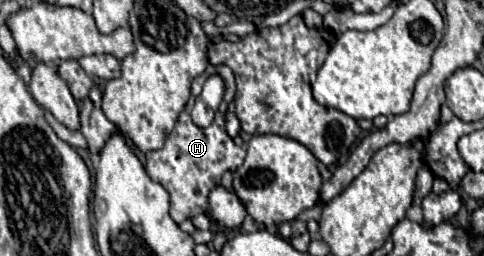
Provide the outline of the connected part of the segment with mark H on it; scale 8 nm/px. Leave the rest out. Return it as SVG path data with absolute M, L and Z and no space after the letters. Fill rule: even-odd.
M208 66L206 72L192 82L192 106L194 106L194 98L202 92L204 80L214 76L214 74L222 76L226 92L224 92L224 98L222 98L212 124L208 128L198 128L192 122L190 112L182 112L176 120L174 130L168 134L164 148L152 150L152 152L146 154L146 172L152 180L156 180L158 184L162 184L168 190L168 194L170 194L170 216L178 224L184 222L184 218L192 218L196 214L206 212L208 210L208 186L218 184L222 174L226 170L236 170L234 166L240 164L242 158L244 158L244 148L236 146L224 130L228 105L232 102L234 92L236 92L234 74L228 66Z

